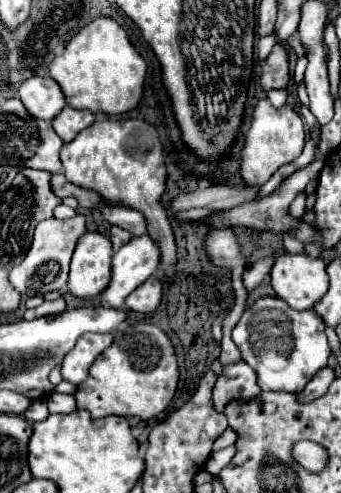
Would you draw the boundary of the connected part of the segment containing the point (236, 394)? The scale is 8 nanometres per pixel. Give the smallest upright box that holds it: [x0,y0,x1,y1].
[212,362,262,414]

